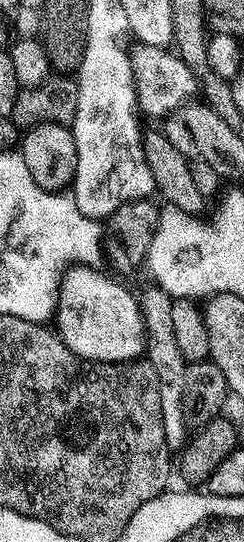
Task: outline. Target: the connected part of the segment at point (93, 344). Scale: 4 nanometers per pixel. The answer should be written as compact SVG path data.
M95 266L68 268L59 281L54 327L65 346L69 346L69 350L73 350L73 354L80 356L82 360L93 360L97 364L138 360L145 352L139 301L135 292L133 294L125 285L118 284L123 282L107 276L102 276Z

